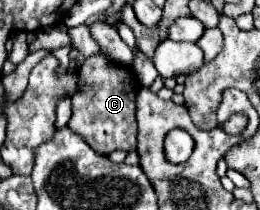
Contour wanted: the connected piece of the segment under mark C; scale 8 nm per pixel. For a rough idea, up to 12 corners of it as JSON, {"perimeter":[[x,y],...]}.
{"perimeter":[[104,52],[78,70],[68,126],[94,150],[136,150],[136,90]]}

